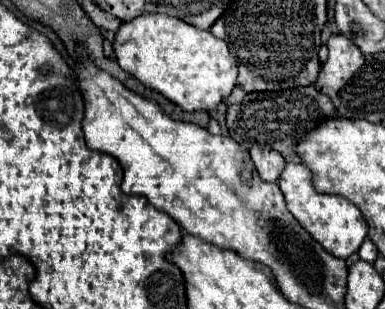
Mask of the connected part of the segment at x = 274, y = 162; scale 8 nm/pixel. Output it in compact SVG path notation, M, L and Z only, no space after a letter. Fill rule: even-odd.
M252 146L250 156L264 182L276 182L280 172L286 166L286 160L282 156L278 156L278 152L274 152L274 148L270 148L270 146Z

